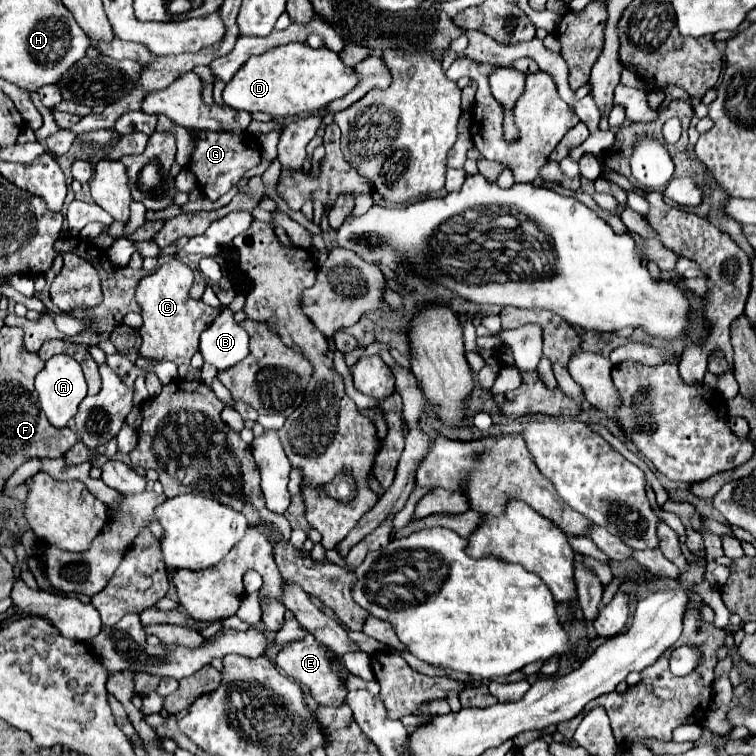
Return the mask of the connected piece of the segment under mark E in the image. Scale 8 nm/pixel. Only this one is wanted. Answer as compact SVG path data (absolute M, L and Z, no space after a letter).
M307 634L303 640L289 642L279 650L277 666L289 678L293 678L295 682L303 684L319 704L323 704L323 706L341 706L345 702L347 688L345 688L345 680L343 680L341 672L337 668L333 668L333 660L335 658L337 658L337 654L333 650L329 650L327 646L317 642L311 634Z

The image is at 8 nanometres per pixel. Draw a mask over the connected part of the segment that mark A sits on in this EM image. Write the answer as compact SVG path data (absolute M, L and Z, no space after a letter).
M59 354L45 362L45 368L35 378L35 390L39 394L41 410L45 412L49 422L55 428L65 428L67 422L75 416L81 400L87 396L87 382L85 382L79 362L75 362L75 358L71 358L67 354Z

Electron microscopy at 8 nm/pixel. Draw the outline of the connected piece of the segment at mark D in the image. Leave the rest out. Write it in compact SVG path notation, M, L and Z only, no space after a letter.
M291 42L265 54L251 56L233 76L233 80L227 82L223 90L223 100L235 110L267 112L285 118L319 112L329 102L349 94L357 82L359 76L355 74L355 68L345 66L339 54L331 52L329 48L315 50L305 42Z

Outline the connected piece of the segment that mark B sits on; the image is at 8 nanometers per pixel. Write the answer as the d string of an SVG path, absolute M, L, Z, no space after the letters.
M223 308L201 334L199 350L205 362L211 362L219 372L235 366L249 354L249 334L235 322L231 308Z

